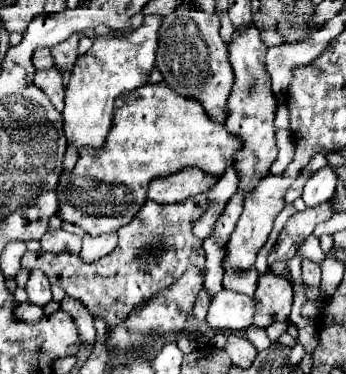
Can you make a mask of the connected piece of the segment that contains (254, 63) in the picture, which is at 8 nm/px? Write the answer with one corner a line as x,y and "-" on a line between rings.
249,25
233,33
229,41
229,61
235,73
235,83
227,101
229,111
225,129
243,139
243,149
241,153
235,155
235,169
239,171
241,177
239,189
245,191
255,189
257,181
269,173
269,167
277,157
277,143
275,143
277,97
271,89
271,77
265,69
265,55
267,55
267,45
261,41
261,33
255,25

